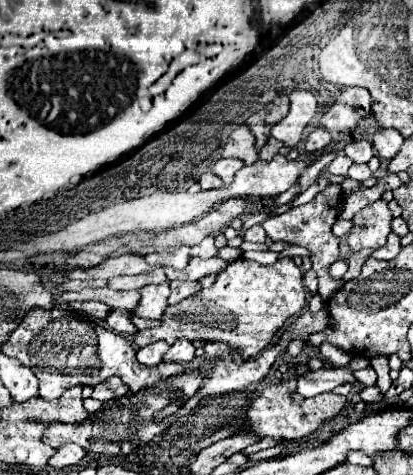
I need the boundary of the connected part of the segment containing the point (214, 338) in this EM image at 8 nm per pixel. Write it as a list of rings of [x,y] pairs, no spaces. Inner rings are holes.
[[[239,258],[217,274],[211,288],[201,290],[175,306],[167,306],[159,318],[161,324],[157,328],[137,332],[133,342],[137,348],[157,340],[175,344],[177,338],[187,338],[191,342],[225,342],[229,348],[239,348],[241,356],[247,360],[259,356],[259,352],[273,342],[279,330],[303,310],[305,302],[307,290],[303,284],[303,272],[291,258],[277,260],[271,266]]]

